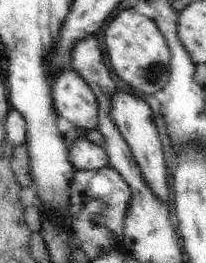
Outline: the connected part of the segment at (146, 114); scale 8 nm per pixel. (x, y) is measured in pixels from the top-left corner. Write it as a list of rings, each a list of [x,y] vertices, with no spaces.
[[[120,89],[111,99],[110,115],[119,127],[120,133],[127,141],[135,162],[139,165],[141,174],[145,179],[146,186],[151,189],[159,201],[167,204],[171,190],[170,176],[167,178],[167,168],[163,162],[163,146],[159,142],[159,132],[155,128],[155,119],[151,107],[141,97],[135,97]]]

